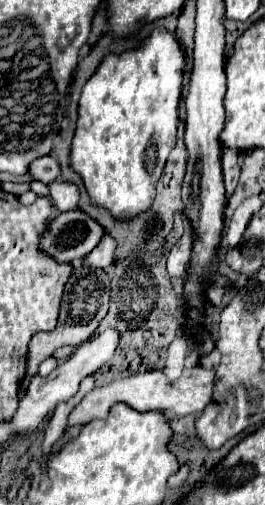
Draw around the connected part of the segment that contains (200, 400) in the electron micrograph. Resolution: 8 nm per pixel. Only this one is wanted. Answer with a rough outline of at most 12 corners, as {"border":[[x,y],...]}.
{"border":[[185,368],[179,380],[141,372],[93,388],[67,426],[105,418],[125,402],[139,412],[203,412],[215,370]]}

